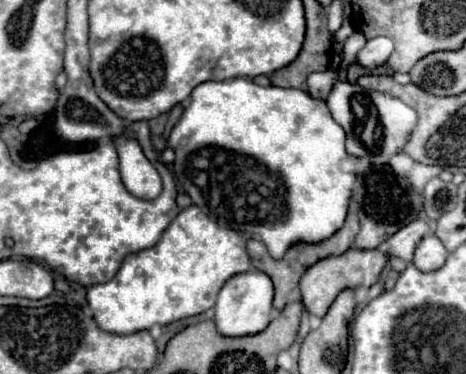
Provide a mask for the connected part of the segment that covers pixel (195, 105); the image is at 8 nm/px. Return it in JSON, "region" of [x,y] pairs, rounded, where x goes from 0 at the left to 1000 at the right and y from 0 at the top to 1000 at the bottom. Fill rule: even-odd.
{"region":[[[506,206],[506,211],[485,211],[485,217],[442,217],[442,222],[429,222],[425,233],[416,233],[416,243],[408,249],[403,286],[395,286],[386,324],[365,350],[361,393],[369,393],[373,414],[378,414],[373,468],[378,468],[382,489],[395,500],[395,511],[408,521],[416,548],[425,548],[468,602],[494,607],[494,612],[515,618],[515,623],[536,623],[541,634],[558,639],[575,660],[575,676],[588,693],[605,693],[605,682],[614,676],[614,666],[622,655],[631,655],[639,644],[657,644],[657,650],[695,644],[738,602],[738,586],[747,570],[747,532],[755,521],[760,479],[764,479],[760,444],[770,428],[770,422],[742,409],[738,372],[742,372],[742,361],[738,361],[734,340],[712,318],[695,270],[674,265],[644,238],[605,238],[605,233],[584,233],[584,227],[558,233],[536,211]]]}

